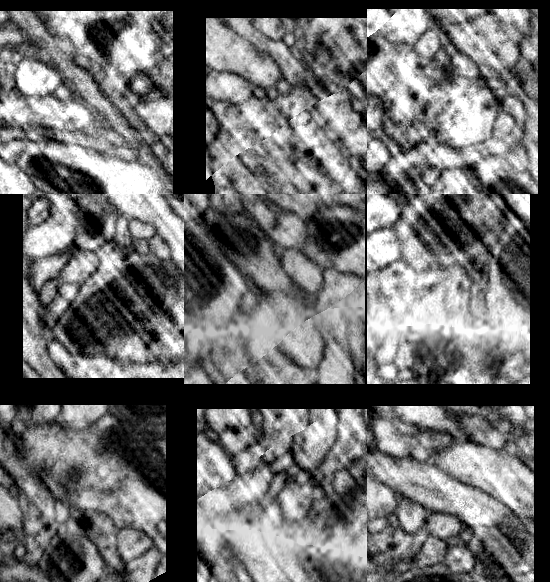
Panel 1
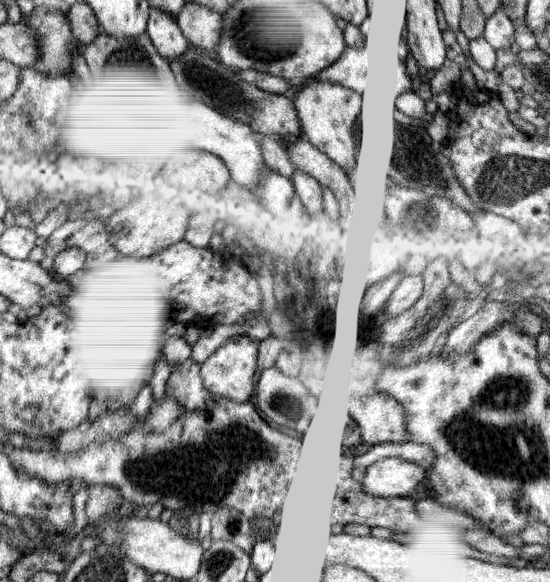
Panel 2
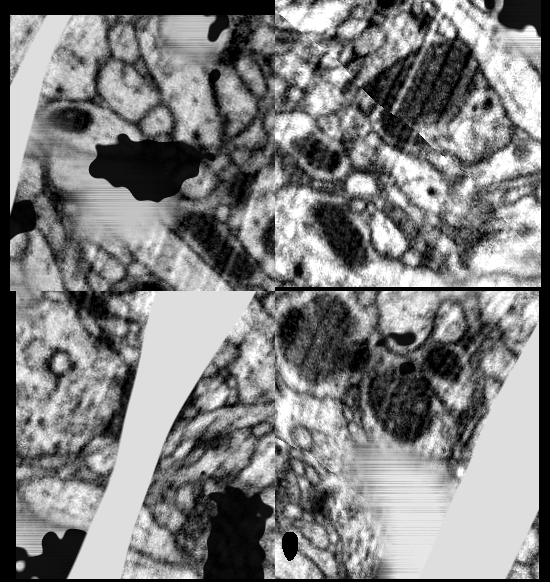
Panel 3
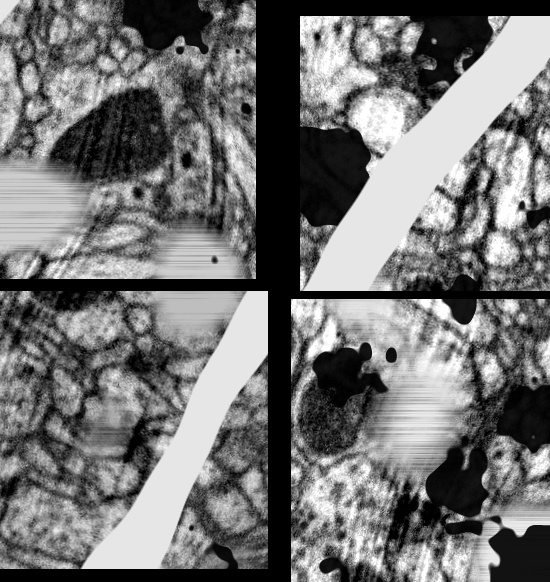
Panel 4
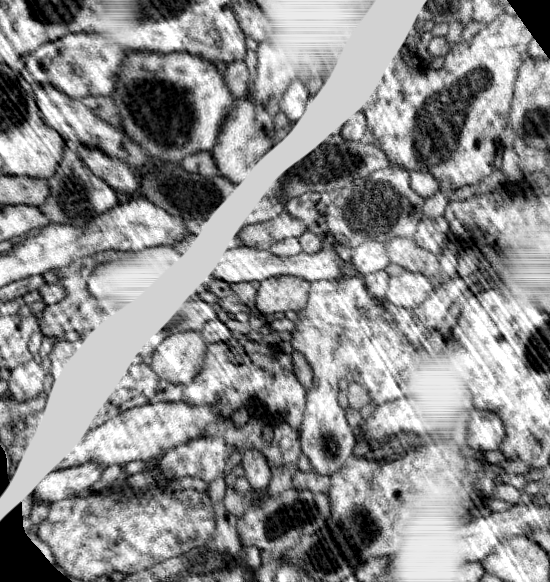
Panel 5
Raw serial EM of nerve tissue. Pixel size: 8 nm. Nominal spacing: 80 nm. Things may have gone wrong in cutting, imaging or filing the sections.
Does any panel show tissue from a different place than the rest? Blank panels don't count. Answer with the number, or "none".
none

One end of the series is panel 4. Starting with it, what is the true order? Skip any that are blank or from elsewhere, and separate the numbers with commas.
4, 3, 1, 2, 5

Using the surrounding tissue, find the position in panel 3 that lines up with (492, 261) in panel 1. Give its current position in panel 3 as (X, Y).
(359, 391)

